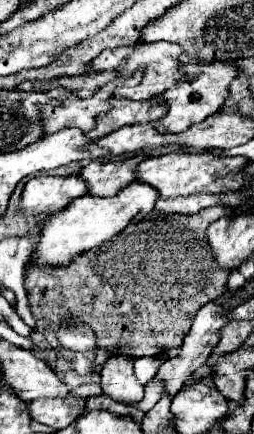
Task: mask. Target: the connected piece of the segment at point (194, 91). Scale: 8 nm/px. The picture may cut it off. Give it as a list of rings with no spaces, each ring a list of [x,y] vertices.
[[[211,62],[211,64],[187,64],[183,72],[189,76],[185,82],[177,82],[171,90],[163,94],[165,102],[169,104],[169,112],[165,114],[163,120],[157,122],[157,130],[161,132],[183,132],[195,122],[203,122],[207,116],[215,114],[223,102],[229,96],[229,84],[237,76],[237,66],[227,64],[227,62]]]

